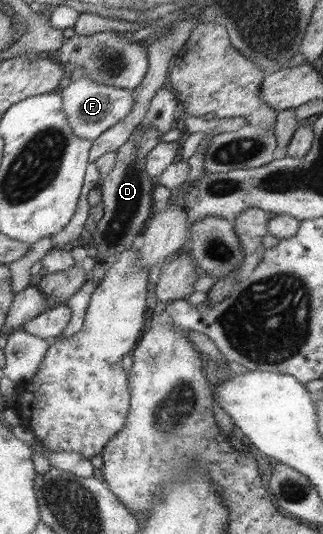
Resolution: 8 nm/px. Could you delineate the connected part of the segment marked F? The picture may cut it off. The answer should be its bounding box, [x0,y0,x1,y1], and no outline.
[60,74,135,141]

